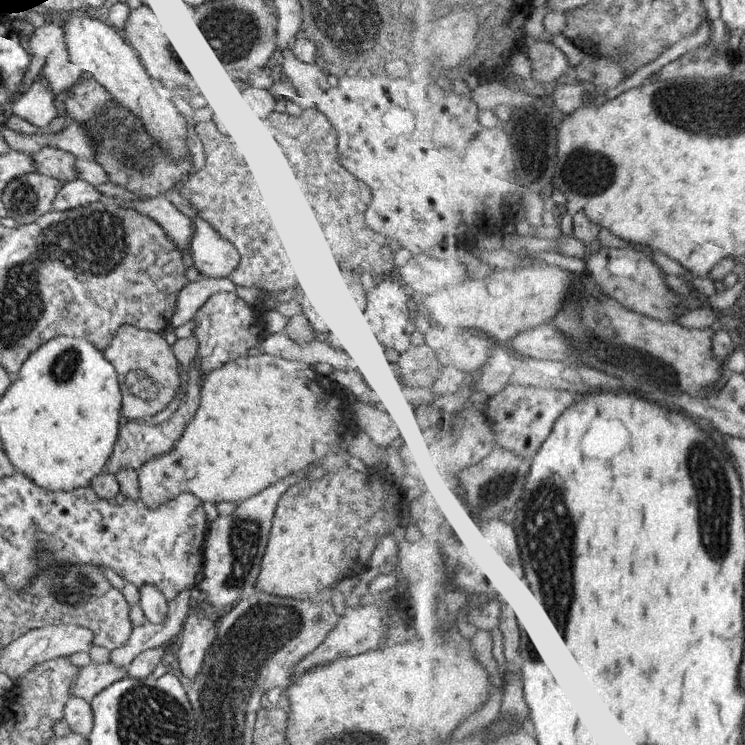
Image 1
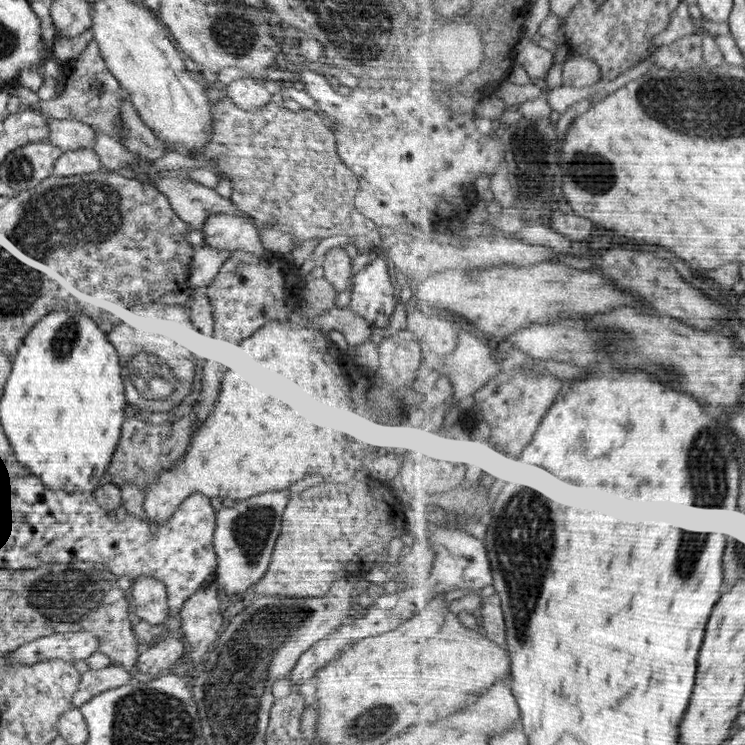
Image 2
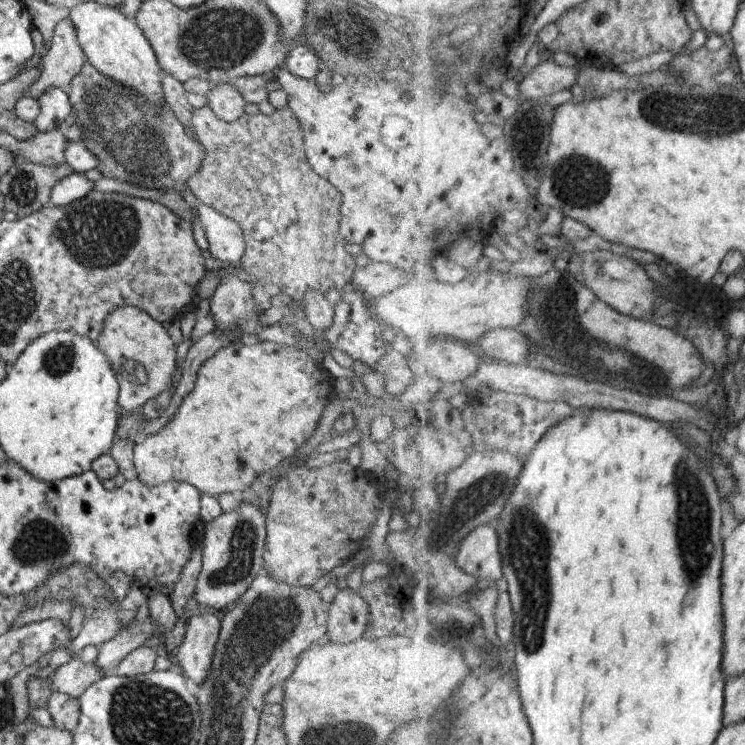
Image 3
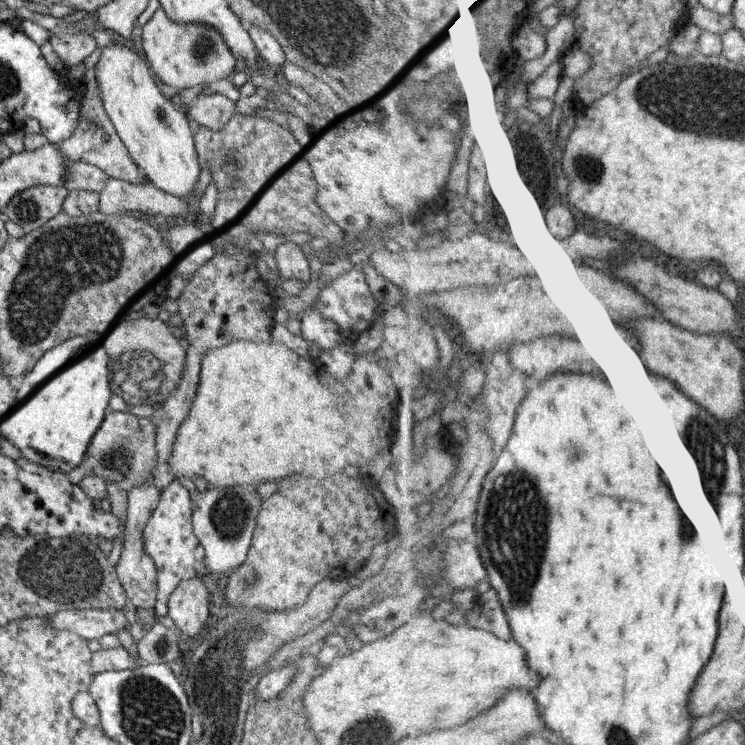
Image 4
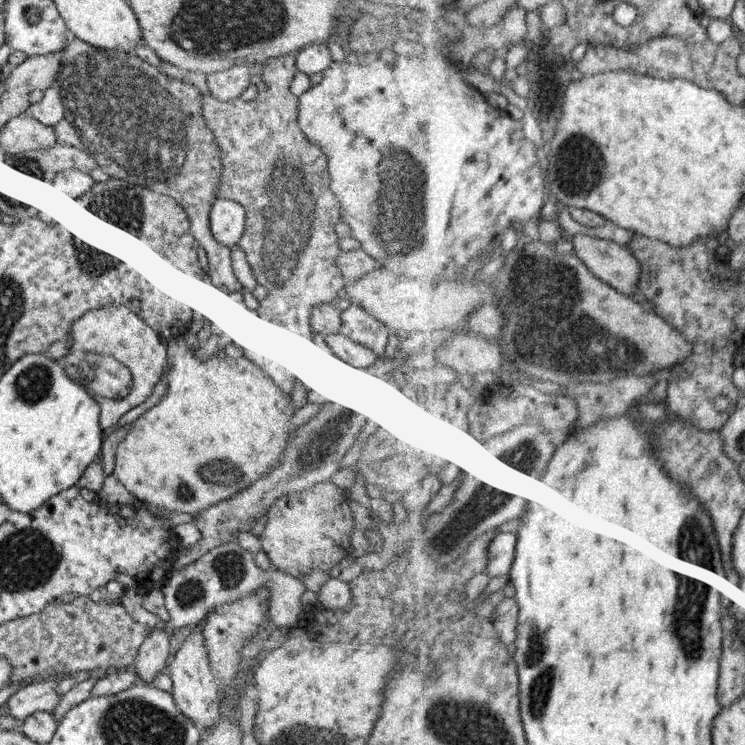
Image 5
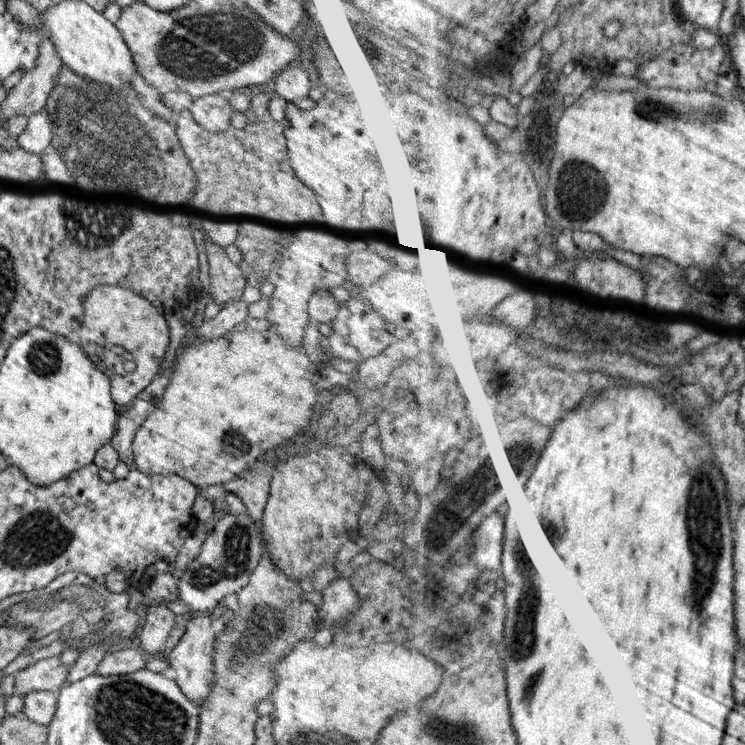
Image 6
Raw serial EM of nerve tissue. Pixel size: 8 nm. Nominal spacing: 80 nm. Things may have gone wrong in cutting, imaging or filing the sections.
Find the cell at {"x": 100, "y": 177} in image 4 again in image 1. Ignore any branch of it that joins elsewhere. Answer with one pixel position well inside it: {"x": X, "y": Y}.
{"x": 50, "y": 162}

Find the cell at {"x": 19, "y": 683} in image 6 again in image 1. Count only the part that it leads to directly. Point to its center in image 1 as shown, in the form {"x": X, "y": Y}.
{"x": 91, "y": 678}

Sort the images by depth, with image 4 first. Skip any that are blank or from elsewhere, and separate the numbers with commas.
4, 2, 1, 3, 6, 5

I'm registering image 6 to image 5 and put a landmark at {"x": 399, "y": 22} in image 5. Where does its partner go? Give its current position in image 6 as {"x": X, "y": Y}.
{"x": 402, "y": 50}

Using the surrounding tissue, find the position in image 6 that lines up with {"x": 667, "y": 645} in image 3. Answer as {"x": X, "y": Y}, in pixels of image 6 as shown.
{"x": 677, "y": 633}

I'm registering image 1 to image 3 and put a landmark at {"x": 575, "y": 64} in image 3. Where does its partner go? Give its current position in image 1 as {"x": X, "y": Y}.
{"x": 586, "y": 55}

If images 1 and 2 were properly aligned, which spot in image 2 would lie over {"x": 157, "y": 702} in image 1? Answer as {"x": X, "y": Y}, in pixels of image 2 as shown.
{"x": 152, "y": 707}

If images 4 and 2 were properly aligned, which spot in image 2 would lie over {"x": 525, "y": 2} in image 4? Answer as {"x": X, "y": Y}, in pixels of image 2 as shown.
{"x": 527, "y": 13}

